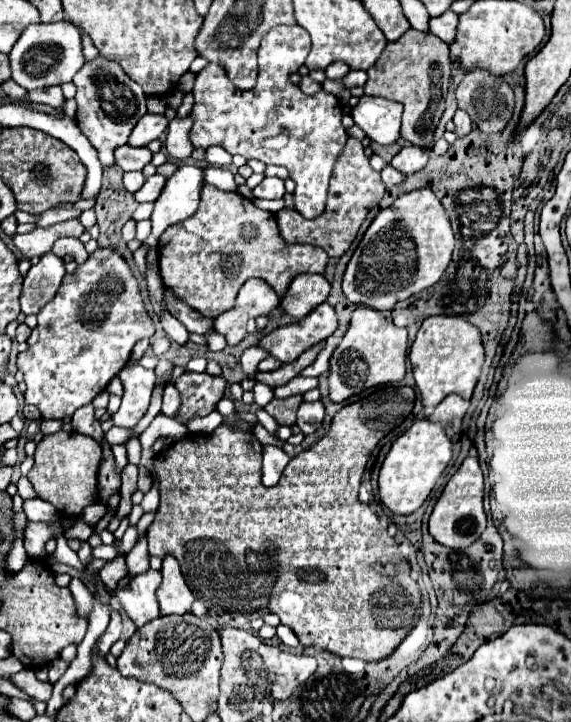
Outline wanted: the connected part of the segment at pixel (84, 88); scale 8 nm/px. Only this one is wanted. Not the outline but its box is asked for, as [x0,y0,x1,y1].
[74,55,146,167]

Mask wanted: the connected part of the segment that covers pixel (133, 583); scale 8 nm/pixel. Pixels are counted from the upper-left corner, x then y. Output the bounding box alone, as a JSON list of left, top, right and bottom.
[112,569,162,627]

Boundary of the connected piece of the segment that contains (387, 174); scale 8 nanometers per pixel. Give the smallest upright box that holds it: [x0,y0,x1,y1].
[382,165,406,187]

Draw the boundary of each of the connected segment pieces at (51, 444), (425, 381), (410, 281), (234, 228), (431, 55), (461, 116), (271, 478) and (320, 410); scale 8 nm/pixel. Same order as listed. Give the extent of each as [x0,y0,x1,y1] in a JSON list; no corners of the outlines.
[[28,431,102,517],[410,315,484,407],[342,187,454,311],[158,185,328,317],[364,27,450,145],[454,109,472,135],[262,445,290,487],[296,401,324,435]]

